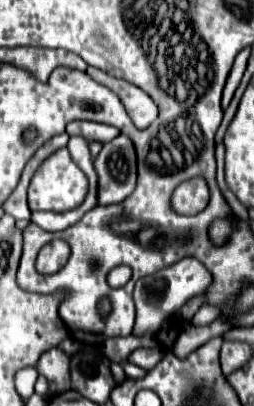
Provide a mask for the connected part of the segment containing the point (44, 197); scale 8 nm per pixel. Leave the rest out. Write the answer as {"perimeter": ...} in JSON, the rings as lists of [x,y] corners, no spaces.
{"perimeter":[[[64,147],[51,154],[35,172],[28,188],[28,205],[31,212],[67,212],[79,208],[87,196],[87,176],[75,166],[69,150]]]}

